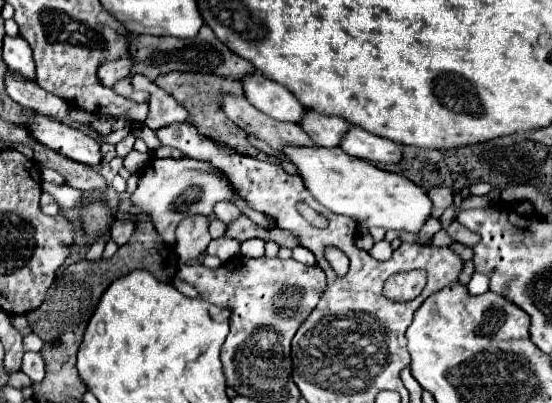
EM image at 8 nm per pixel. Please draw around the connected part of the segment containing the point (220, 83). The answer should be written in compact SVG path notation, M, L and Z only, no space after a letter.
M173 71L173 73L167 73L167 75L161 75L155 79L155 83L165 89L171 97L175 97L177 103L181 103L187 111L189 111L189 121L197 127L197 131L201 131L205 137L211 137L219 143L225 143L233 149L237 149L239 153L245 153L245 155L251 155L251 157L257 157L257 159L269 159L275 163L275 157L269 157L267 153L255 149L249 145L247 141L247 135L245 131L241 131L241 127L237 127L235 123L231 123L225 113L221 111L219 107L219 95L221 93L235 93L235 95L241 95L243 89L241 89L241 83L239 79L229 79L229 77L217 77L217 75L201 75L201 73L181 73L181 71Z

